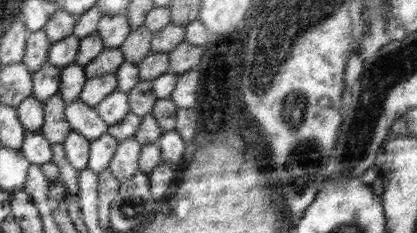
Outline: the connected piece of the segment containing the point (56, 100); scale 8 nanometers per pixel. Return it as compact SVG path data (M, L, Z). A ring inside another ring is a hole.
M57 94L49 97L43 103L44 123L39 132L51 144L62 144L72 131L64 113L66 102Z

